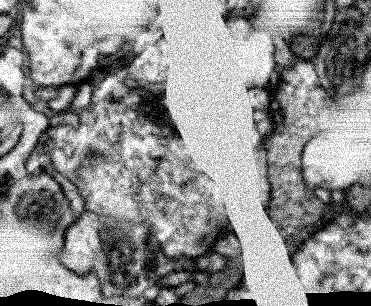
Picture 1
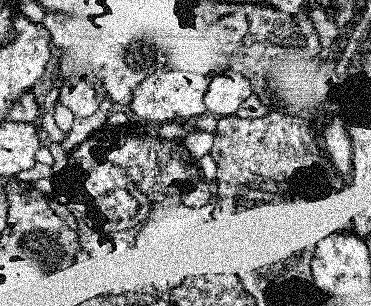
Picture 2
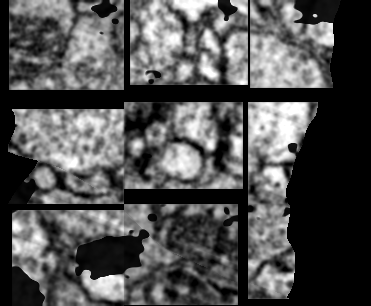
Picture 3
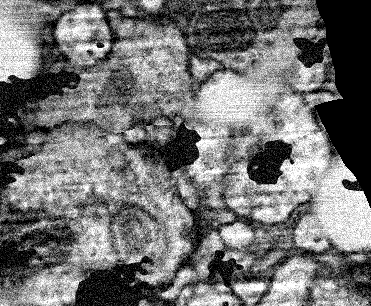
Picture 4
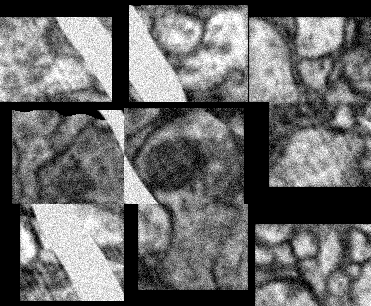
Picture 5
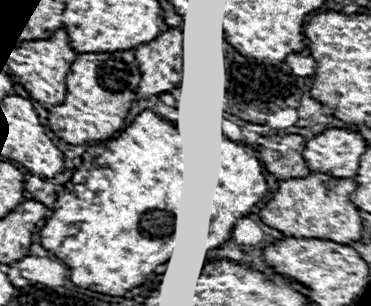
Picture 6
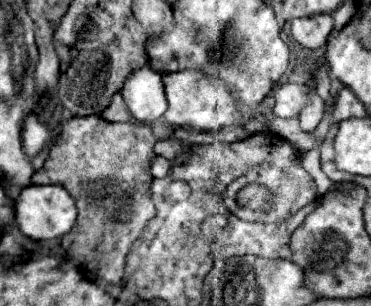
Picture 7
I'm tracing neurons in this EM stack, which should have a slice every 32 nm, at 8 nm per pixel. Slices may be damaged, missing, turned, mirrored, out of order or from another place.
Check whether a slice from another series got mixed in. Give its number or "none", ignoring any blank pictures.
6

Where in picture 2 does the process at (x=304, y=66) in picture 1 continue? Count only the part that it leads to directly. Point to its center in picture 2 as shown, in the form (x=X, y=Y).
(x=264, y=172)

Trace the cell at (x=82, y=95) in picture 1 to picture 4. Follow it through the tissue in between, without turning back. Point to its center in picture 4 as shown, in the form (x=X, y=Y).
(x=214, y=200)

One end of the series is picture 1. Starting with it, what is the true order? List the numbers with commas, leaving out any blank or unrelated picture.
1, 3, 5, 4, 7, 2

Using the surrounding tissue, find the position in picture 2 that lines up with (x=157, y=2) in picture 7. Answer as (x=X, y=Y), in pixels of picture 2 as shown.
(x=225, y=18)

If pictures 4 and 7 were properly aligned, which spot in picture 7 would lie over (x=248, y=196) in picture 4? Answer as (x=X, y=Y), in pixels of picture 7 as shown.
(x=254, y=77)

